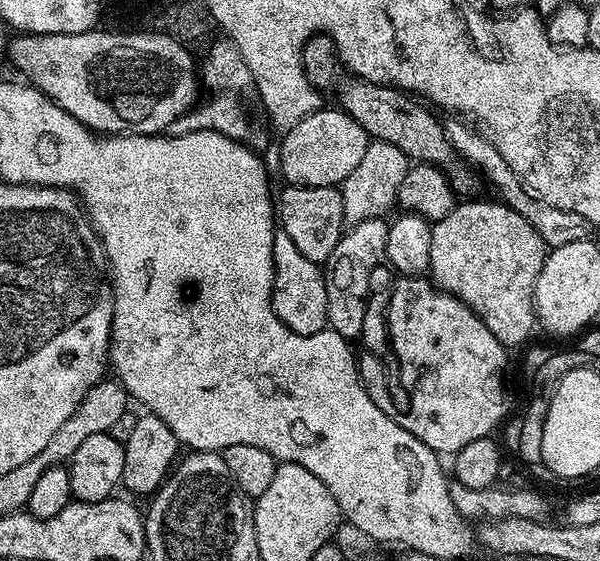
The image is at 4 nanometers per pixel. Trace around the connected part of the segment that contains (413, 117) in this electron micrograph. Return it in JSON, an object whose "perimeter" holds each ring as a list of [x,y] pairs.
{"perimeter":[[[314,34],[303,49],[303,71],[308,80],[320,92],[335,94],[338,109],[346,110],[361,128],[365,128],[368,139],[385,144],[393,144],[405,152],[408,160],[419,164],[445,168],[447,179],[451,182],[456,195],[475,196],[481,187],[478,173],[463,158],[457,156],[456,150],[447,141],[444,123],[438,122],[426,105],[420,104],[412,95],[396,90],[394,86],[382,86],[356,78],[339,60],[335,53],[333,40],[327,34]]]}

